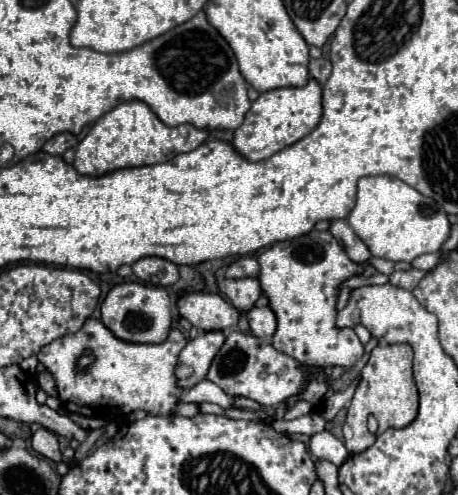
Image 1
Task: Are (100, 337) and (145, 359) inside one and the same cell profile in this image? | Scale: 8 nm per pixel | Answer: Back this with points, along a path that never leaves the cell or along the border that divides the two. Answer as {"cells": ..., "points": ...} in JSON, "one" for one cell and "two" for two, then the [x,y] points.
{"cells":"one","points":[[123,348]]}

